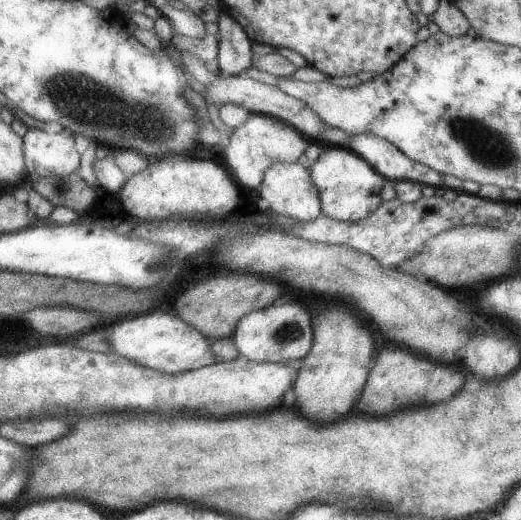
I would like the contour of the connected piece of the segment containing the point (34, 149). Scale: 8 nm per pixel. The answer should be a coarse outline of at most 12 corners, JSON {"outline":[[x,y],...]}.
{"outline":[[28,128],[21,138],[28,180],[76,174],[81,155],[65,128]]}

